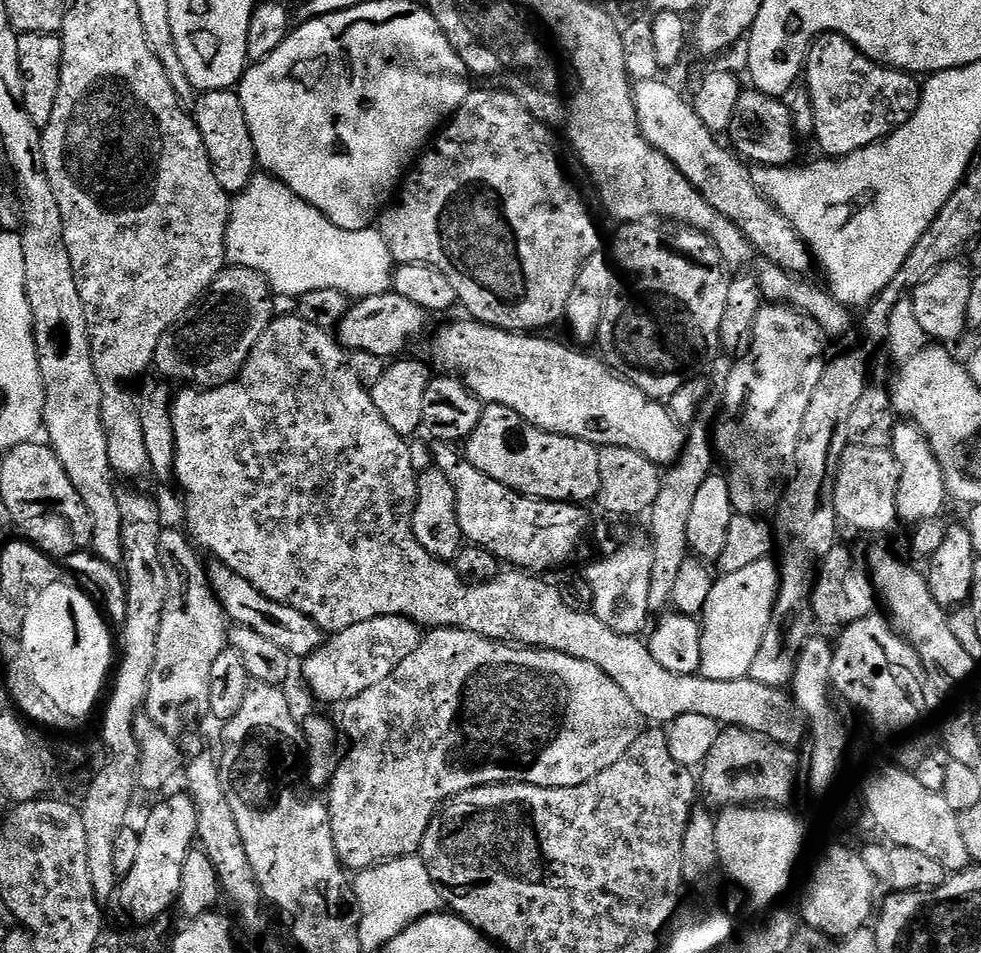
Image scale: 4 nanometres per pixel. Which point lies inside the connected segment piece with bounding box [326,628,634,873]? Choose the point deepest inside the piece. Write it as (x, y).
(462, 712)

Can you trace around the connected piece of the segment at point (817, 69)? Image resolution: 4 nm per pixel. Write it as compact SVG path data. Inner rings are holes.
M835 34L819 37L808 49L806 85L813 102L816 123L814 140L820 143L820 148L824 151L821 153L828 158L849 156L866 146L887 140L918 110L922 91L921 81L913 73L878 64L859 52L845 36Z

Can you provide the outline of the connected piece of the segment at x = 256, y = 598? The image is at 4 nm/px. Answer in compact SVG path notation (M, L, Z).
M209 563L206 571L214 594L220 605L224 607L225 616L233 625L241 624L250 630L258 630L258 634L264 635L268 641L274 642L277 646L282 646L282 650L286 650L293 658L314 654L324 645L326 633L313 620L306 618L306 614L298 614L298 610L266 598L266 594L254 590L254 586L246 582L246 578L234 574L234 570L230 570L225 564Z

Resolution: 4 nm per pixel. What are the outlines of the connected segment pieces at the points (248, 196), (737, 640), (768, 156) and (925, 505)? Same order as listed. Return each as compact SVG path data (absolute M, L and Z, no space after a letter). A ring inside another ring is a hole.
M257 173L229 207L227 263L233 267L252 269L266 277L273 295L299 298L310 290L334 289L353 299L377 296L392 288L394 261L379 229L342 230L316 207L298 198L276 177Z
M772 558L754 562L734 574L723 574L713 583L710 598L706 598L706 606L702 613L702 658L699 675L711 680L743 680L747 677L750 665L758 655L758 646L762 646L762 638L766 634L766 626L772 617L779 593L780 570L777 561Z
M741 91L738 106L734 106L734 122L730 122L726 136L732 139L735 155L749 165L783 168L795 161L792 159L796 156L798 137L789 105L783 99L767 96L764 92Z
M911 422L897 423L890 451L900 463L899 519L905 520L909 526L937 519L941 515L939 512L950 501L950 493L942 474L942 466L938 466L938 458L934 458L934 450L930 450L930 442L922 434L920 427Z

